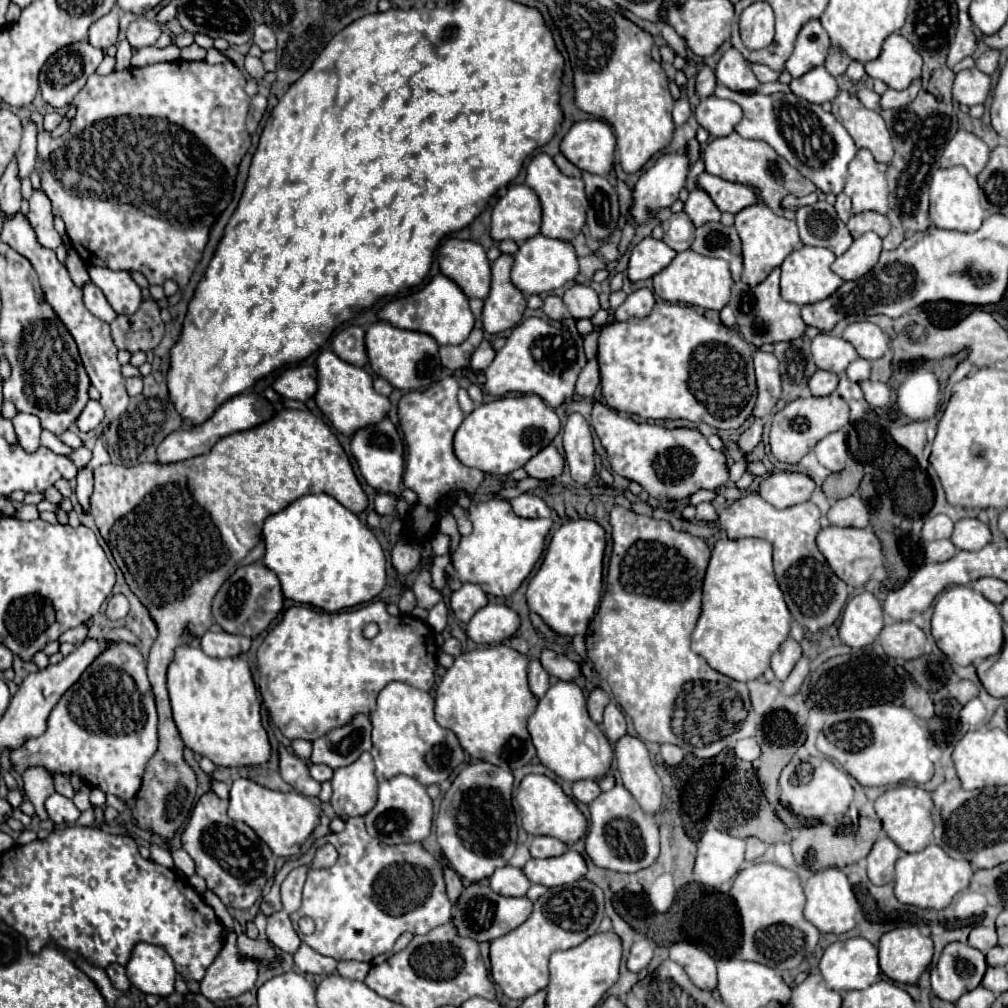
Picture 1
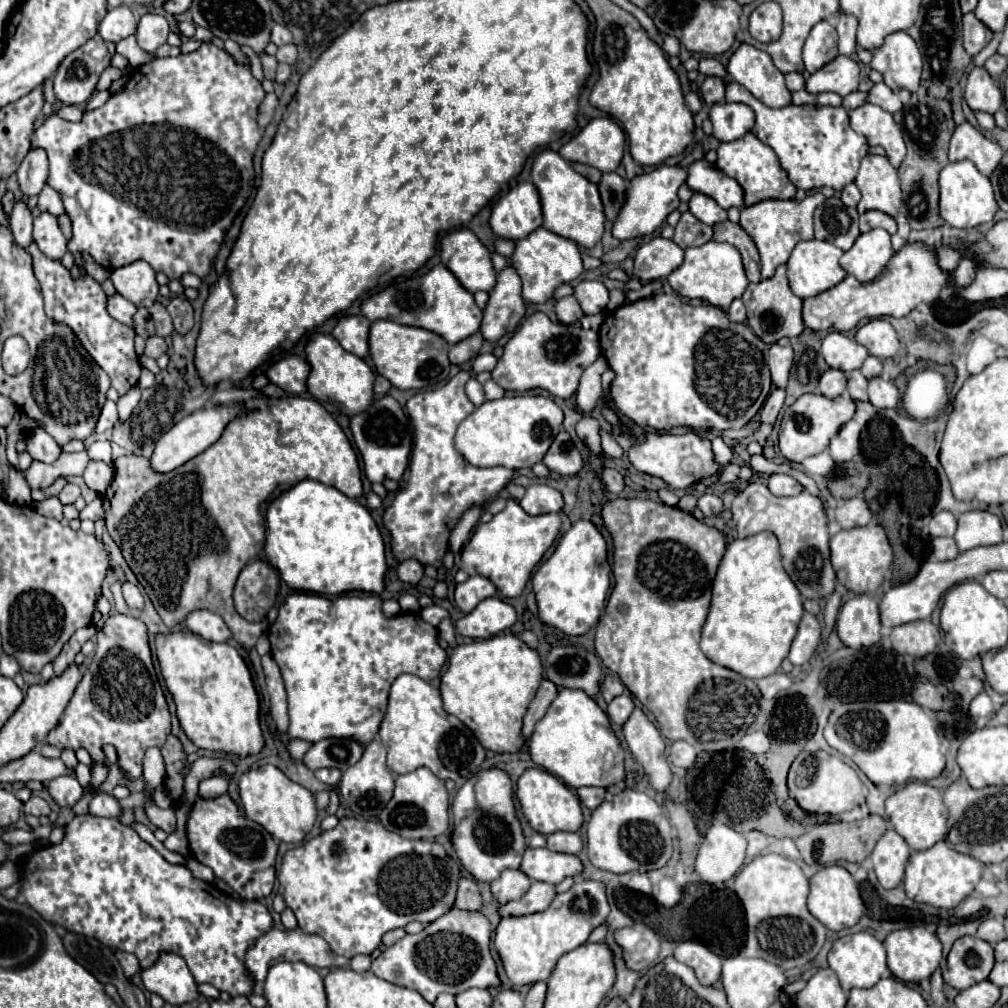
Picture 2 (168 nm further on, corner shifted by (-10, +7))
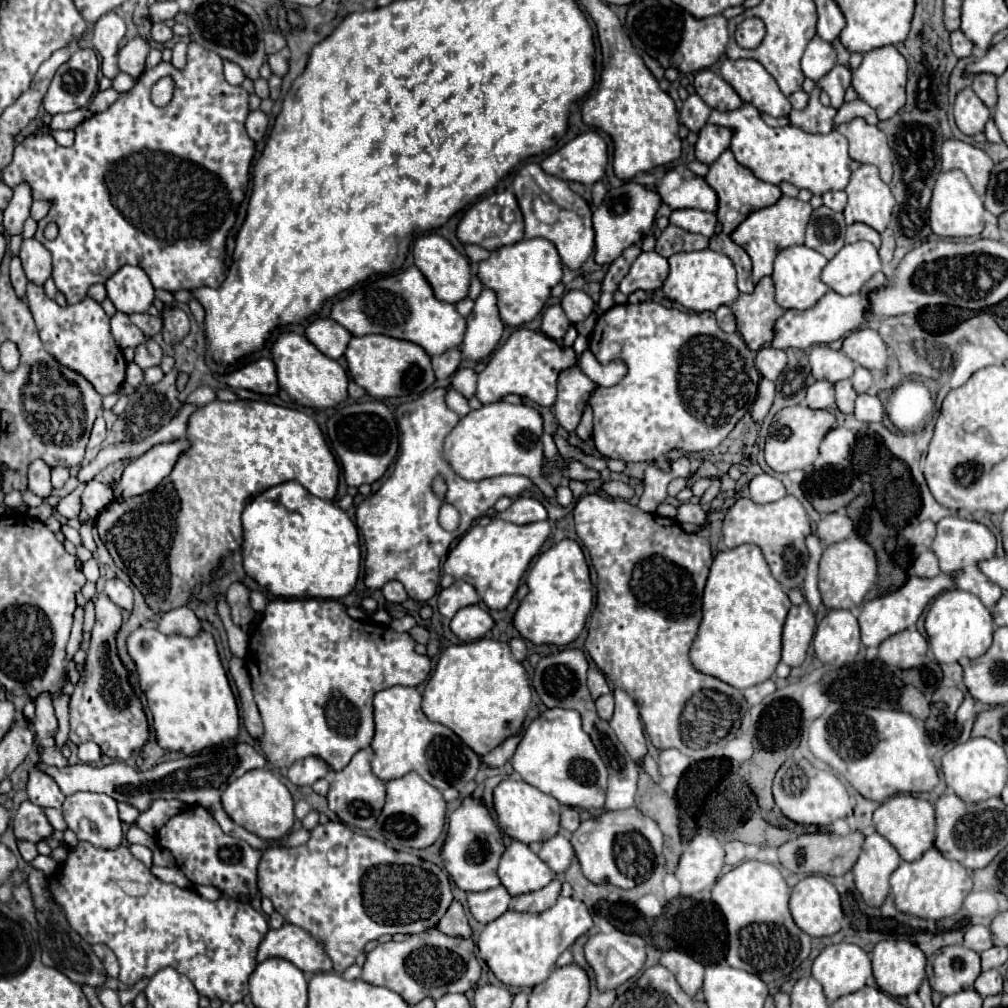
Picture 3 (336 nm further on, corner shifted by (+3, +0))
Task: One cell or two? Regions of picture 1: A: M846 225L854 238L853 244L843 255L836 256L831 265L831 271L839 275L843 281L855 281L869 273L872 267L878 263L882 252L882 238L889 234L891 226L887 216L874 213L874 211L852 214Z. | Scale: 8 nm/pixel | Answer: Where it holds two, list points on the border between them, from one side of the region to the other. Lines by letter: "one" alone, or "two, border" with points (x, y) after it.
A: two, border (881, 238), (875, 232), (868, 231), (854, 239)

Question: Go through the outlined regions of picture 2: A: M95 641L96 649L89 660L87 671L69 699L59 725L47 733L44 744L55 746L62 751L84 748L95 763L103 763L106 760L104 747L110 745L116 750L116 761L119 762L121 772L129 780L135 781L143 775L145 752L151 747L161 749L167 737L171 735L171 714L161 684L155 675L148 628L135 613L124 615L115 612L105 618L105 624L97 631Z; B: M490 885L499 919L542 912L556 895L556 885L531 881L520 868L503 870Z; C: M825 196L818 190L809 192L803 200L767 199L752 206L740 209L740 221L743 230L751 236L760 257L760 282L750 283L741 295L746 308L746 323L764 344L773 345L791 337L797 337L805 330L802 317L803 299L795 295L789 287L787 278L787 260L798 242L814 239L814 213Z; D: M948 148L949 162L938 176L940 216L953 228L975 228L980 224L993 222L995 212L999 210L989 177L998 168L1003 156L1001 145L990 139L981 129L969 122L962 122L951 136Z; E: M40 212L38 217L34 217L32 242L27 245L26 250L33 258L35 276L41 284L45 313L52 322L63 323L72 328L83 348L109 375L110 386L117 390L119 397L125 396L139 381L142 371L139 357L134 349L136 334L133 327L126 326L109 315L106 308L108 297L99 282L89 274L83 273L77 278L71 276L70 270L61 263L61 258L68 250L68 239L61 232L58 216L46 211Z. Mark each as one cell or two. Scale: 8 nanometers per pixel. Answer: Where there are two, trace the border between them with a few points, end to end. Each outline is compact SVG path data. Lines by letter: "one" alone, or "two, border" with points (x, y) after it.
A: one
B: two, border (532, 881), (526, 892), (519, 899), (511, 899), (504, 903), (496, 904)
C: two, border (785, 264), (781, 263), (771, 277), (762, 279)
D: two, border (947, 164), (961, 159), (968, 159), (986, 176)
E: two, border (32, 241), (47, 256), (60, 260)

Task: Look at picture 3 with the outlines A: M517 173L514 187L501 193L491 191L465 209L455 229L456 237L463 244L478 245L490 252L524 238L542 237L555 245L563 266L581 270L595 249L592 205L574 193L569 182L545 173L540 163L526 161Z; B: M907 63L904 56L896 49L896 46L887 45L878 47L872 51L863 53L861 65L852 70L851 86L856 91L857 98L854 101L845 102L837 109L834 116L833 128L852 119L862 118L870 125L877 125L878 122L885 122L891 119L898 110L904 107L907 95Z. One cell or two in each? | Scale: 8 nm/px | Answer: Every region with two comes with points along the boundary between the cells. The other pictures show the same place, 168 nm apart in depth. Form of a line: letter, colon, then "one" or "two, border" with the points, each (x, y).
A: two, border (511, 188), (522, 215), (523, 235), (525, 237)
B: two, border (857, 98), (860, 98), (873, 110), (879, 121)

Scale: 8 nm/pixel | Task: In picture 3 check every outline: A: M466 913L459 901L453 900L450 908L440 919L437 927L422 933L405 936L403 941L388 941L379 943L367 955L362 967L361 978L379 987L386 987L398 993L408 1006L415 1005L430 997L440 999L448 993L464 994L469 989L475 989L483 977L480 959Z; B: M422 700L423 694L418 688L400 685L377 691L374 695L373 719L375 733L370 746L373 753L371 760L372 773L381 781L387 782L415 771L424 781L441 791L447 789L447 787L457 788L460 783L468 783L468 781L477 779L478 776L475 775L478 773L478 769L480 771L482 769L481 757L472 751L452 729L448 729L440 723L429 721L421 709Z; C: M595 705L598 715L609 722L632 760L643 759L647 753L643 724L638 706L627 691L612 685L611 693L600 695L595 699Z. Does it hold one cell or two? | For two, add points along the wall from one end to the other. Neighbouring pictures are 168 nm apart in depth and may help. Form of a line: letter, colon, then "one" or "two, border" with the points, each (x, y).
A: two, border (436, 928), (450, 937), (472, 939)
B: one
C: two, border (611, 691), (614, 708), (609, 721)

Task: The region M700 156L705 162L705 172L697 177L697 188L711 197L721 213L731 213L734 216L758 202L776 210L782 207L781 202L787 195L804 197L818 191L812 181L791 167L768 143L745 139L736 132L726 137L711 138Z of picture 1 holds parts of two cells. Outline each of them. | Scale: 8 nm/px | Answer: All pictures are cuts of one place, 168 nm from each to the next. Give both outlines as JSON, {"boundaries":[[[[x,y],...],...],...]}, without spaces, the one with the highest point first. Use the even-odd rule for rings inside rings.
{"boundaries":[[[[736,132],[726,137],[711,138],[700,156],[705,162],[705,172],[725,181],[753,187],[758,192],[759,202],[768,205],[771,210],[782,207],[781,202],[787,195],[804,197],[818,191],[812,181],[805,179],[795,167],[791,167],[768,143],[745,139]]],[[[707,172],[697,177],[697,188],[711,197],[719,212],[731,213],[733,216],[759,202],[758,192],[753,187],[725,181]]]]}

